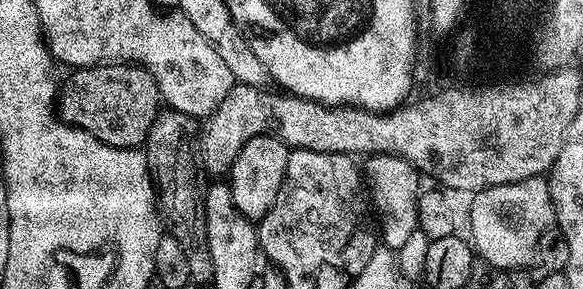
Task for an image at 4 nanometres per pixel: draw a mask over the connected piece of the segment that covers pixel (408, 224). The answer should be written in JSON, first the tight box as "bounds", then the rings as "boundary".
{"bounds":[364,156,420,250],"boundary":[[[368,156],[364,160],[364,184],[368,189],[369,199],[372,201],[373,211],[376,213],[376,224],[380,229],[380,240],[385,247],[401,250],[410,239],[414,232],[419,231],[418,226],[418,188],[420,173],[403,156]]]}

